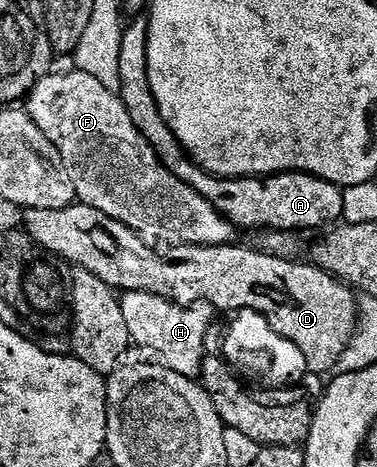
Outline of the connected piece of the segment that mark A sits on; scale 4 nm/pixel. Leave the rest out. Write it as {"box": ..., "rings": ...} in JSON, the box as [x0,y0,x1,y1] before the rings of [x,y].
{"box":[118,16,345,232],"rings":[[[143,16],[134,17],[124,25],[121,36],[121,88],[118,96],[125,104],[125,112],[129,112],[137,132],[149,140],[161,164],[165,164],[165,168],[169,168],[177,180],[185,180],[185,184],[201,192],[201,196],[205,196],[205,200],[217,208],[220,216],[228,218],[240,231],[292,232],[319,230],[322,226],[334,227],[343,217],[345,200],[343,190],[329,180],[321,180],[296,170],[291,174],[265,174],[261,178],[222,178],[202,170],[192,160],[177,136],[173,136],[173,128],[165,124],[165,116],[161,116],[161,108],[157,108],[157,100],[149,84],[150,27],[150,21]]]}

